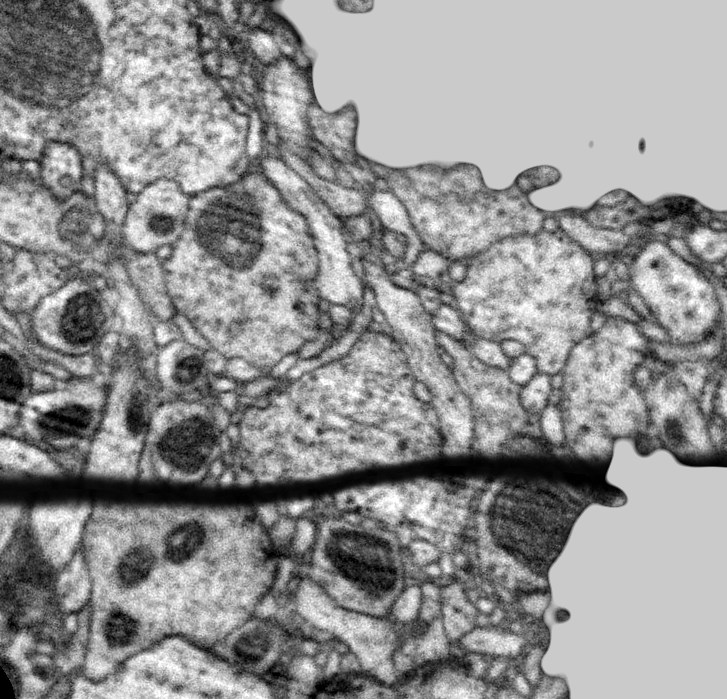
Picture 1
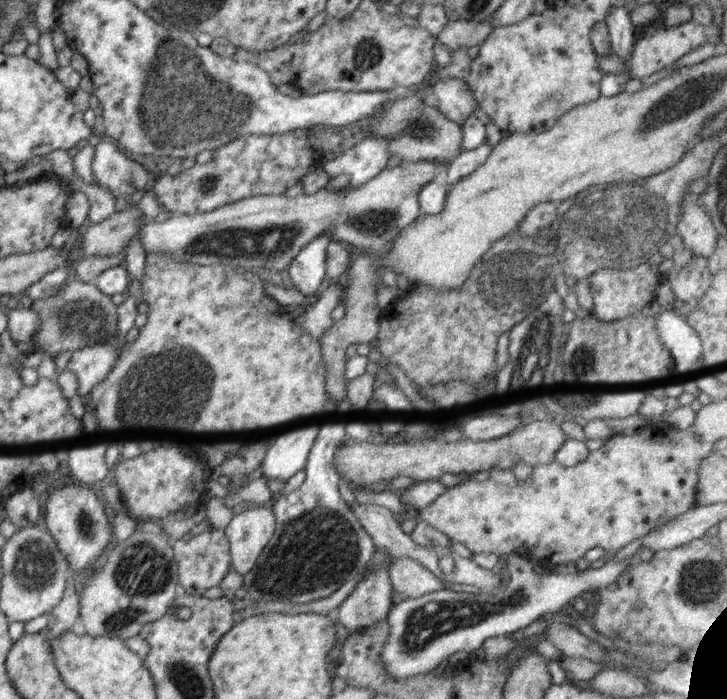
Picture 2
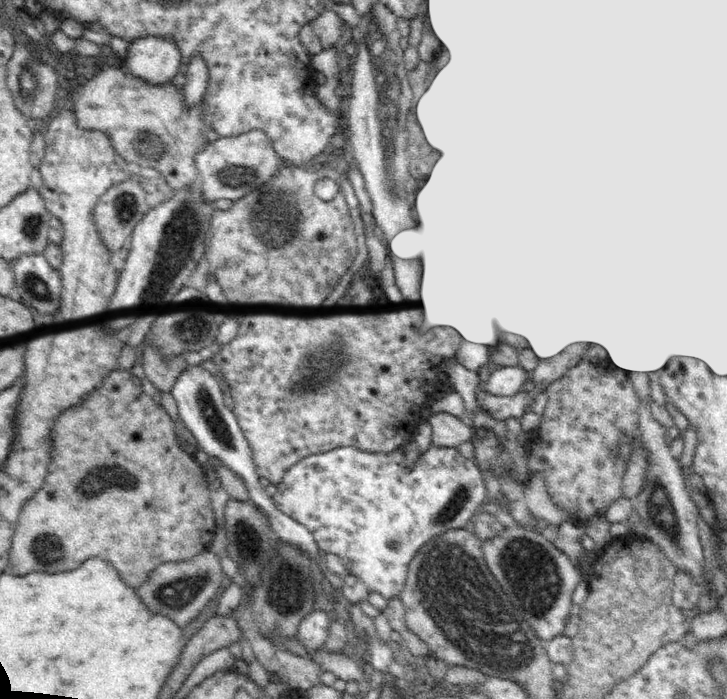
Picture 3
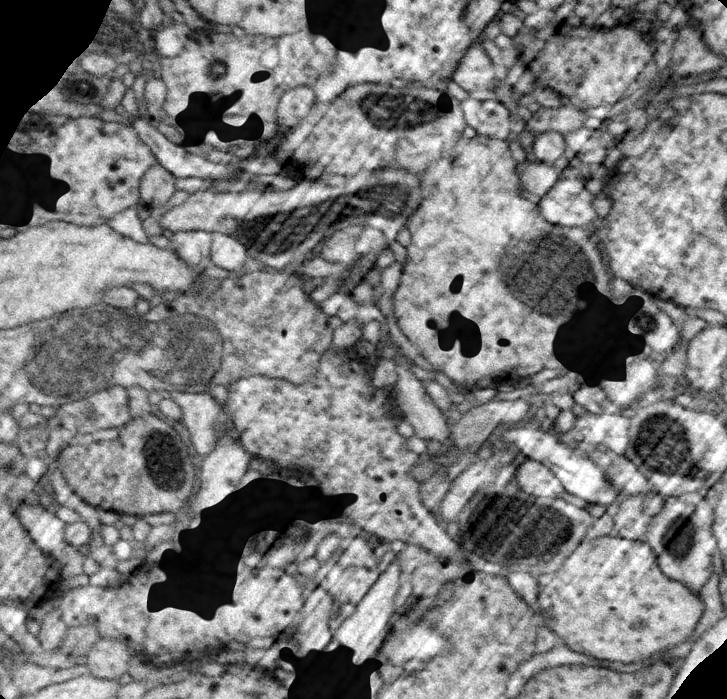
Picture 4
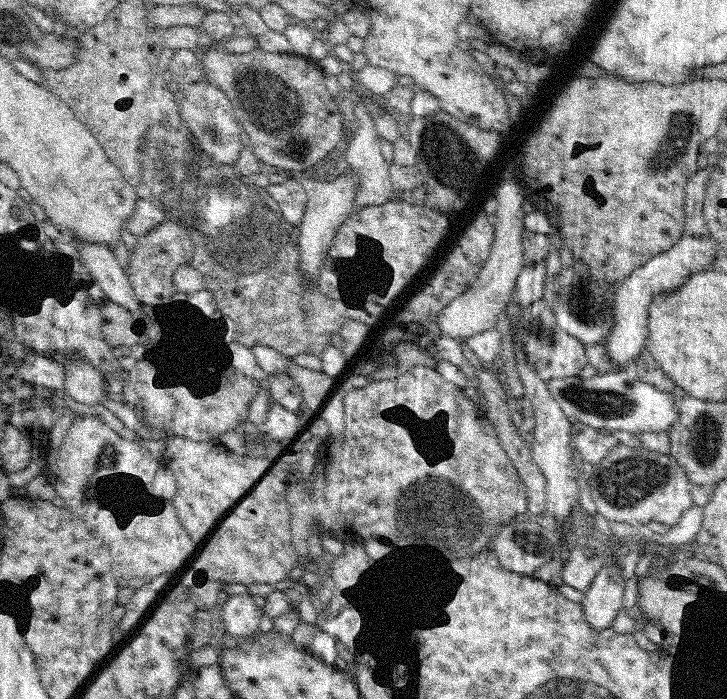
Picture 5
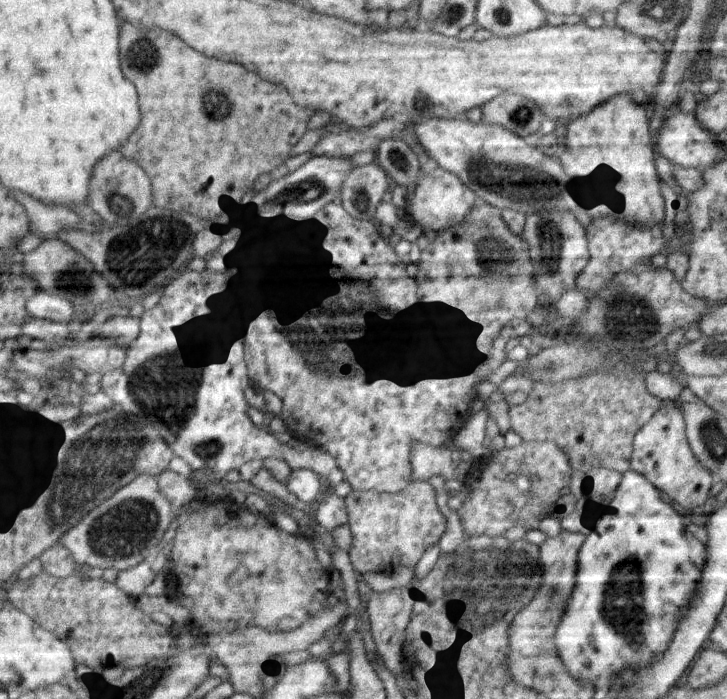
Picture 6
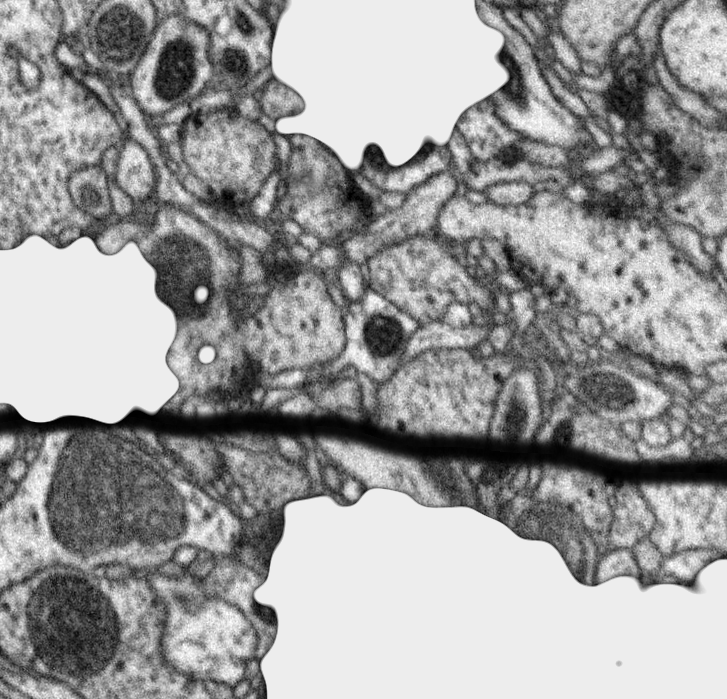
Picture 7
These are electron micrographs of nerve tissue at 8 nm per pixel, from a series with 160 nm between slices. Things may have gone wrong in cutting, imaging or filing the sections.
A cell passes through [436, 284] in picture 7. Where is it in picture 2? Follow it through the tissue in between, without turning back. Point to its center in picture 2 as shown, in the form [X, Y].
[493, 426]

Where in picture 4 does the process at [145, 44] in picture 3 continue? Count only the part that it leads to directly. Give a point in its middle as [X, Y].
[707, 350]

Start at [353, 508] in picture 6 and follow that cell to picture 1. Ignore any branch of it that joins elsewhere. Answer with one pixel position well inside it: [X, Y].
[542, 289]

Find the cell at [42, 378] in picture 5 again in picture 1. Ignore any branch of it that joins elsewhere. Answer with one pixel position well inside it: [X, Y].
[710, 244]

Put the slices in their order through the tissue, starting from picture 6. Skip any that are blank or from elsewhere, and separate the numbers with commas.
6, 3, 1, 5, 4, 2, 7

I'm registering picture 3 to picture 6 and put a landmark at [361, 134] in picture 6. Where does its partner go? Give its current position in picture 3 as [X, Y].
[147, 326]

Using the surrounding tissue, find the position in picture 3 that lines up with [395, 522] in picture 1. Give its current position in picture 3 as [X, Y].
[328, 534]

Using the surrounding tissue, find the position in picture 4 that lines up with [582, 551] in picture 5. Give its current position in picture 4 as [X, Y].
[667, 349]

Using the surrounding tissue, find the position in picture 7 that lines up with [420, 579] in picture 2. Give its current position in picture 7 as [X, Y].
[499, 149]

